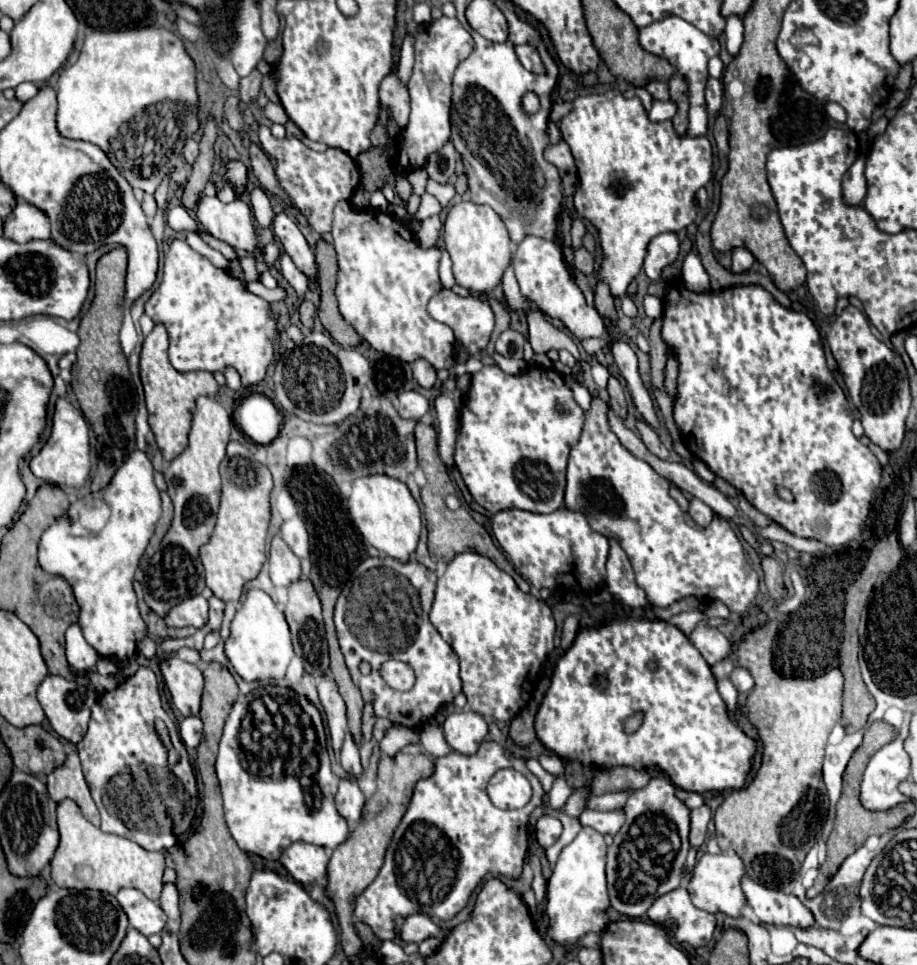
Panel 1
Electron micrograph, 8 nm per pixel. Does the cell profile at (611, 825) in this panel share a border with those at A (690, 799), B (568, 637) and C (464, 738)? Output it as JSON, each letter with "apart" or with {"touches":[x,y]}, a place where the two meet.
{"A":"apart","B":"apart","C":"apart"}

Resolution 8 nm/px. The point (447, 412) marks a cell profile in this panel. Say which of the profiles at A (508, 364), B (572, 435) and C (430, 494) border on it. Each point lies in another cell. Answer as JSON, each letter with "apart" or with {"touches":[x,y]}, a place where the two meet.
{"A":"apart","B":{"touches":[454,449]},"C":{"touches":[437,439]}}

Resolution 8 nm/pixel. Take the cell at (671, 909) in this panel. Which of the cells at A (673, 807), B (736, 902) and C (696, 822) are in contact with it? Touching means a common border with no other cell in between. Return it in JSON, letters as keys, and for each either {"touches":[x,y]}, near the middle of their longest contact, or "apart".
{"A":{"touches":[660,895]},"B":{"touches":[695,905]},"C":"apart"}

